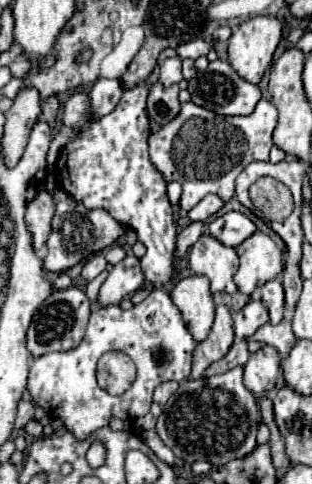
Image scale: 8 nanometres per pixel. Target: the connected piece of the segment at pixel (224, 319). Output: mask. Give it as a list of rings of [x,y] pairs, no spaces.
[[[217,305],[215,313],[215,323],[211,327],[211,333],[205,341],[197,343],[193,351],[193,363],[191,363],[191,377],[189,379],[199,379],[203,377],[203,371],[219,361],[221,357],[227,355],[227,351],[233,345],[233,319],[231,311],[225,305]]]

